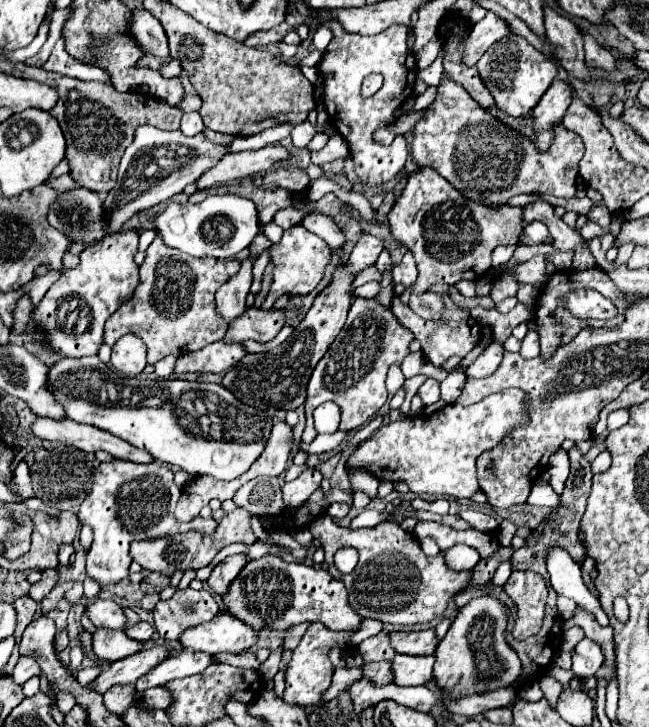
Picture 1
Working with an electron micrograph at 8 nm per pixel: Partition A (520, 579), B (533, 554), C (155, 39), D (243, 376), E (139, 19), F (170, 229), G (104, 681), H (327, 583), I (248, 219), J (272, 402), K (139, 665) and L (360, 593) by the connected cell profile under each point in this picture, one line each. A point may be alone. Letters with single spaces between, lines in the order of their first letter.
A
B
C E
D J
F I
G K
H
L

